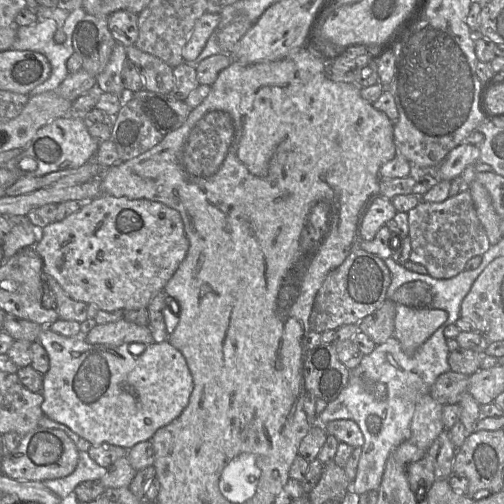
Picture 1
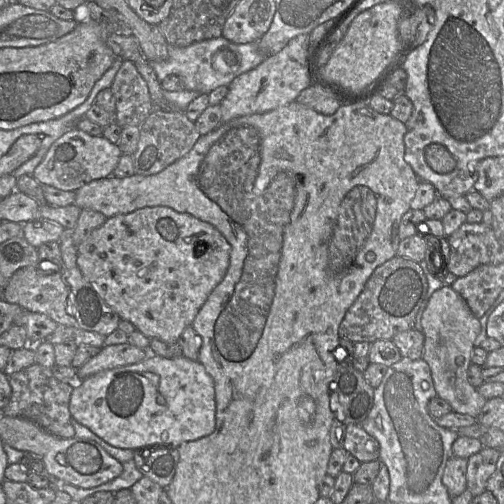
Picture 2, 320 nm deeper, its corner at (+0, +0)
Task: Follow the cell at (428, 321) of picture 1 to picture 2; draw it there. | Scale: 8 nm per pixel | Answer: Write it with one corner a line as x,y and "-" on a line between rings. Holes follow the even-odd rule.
443,286
430,295
422,313
420,323
421,331
425,337
422,359
427,362
430,367
437,396
449,402
453,411
477,417
486,399
468,382
467,372
472,363
471,355
475,348
474,342
481,330
479,318
472,313
460,294
452,289
451,286

